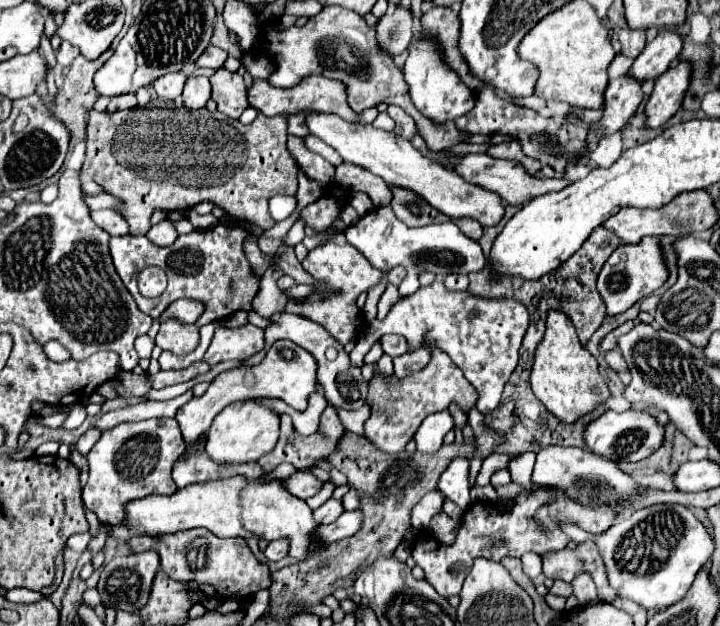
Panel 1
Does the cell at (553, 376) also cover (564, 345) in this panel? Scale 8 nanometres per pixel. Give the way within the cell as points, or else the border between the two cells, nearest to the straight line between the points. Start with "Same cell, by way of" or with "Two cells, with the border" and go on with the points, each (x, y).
Same cell, by way of (560, 361)

